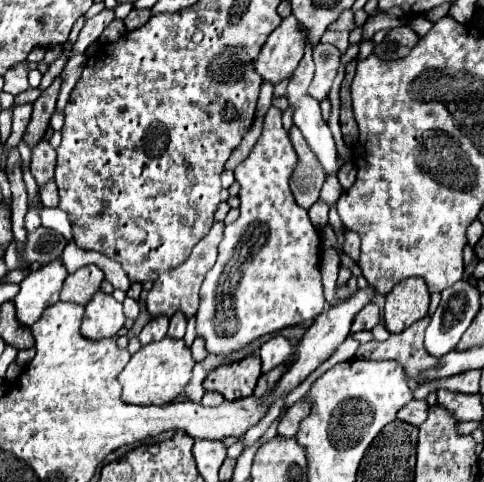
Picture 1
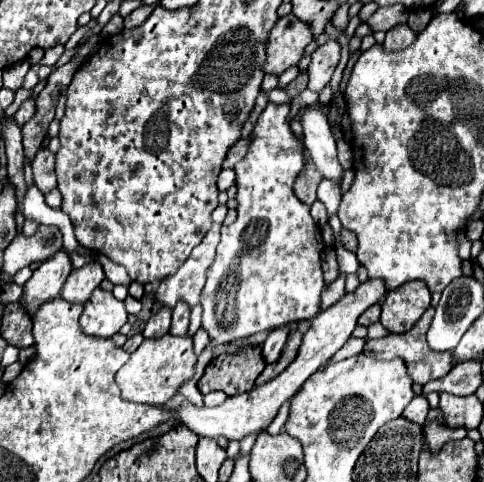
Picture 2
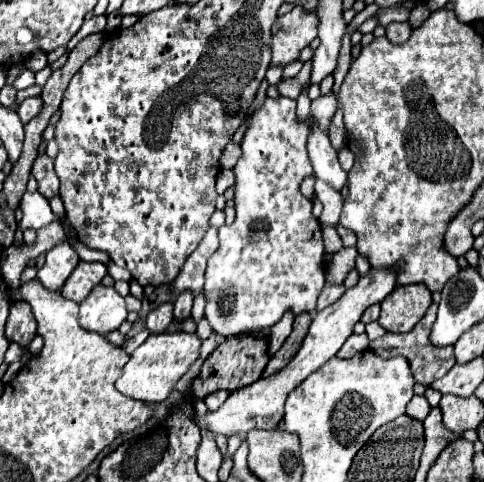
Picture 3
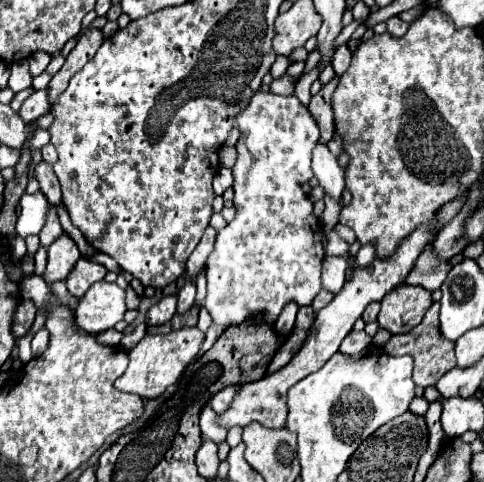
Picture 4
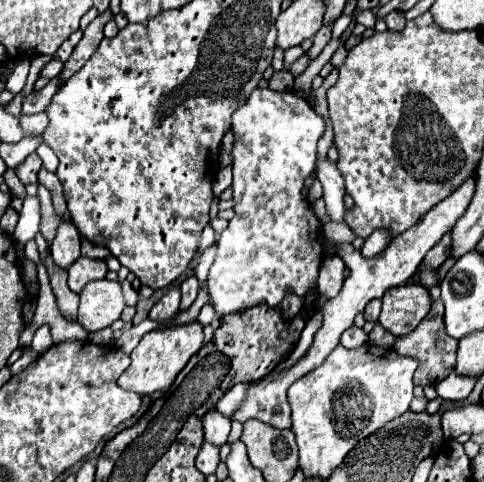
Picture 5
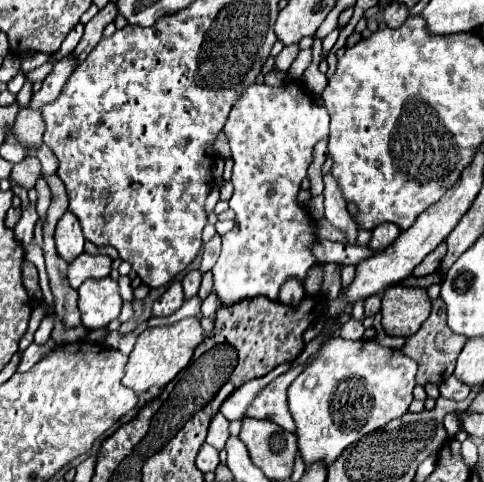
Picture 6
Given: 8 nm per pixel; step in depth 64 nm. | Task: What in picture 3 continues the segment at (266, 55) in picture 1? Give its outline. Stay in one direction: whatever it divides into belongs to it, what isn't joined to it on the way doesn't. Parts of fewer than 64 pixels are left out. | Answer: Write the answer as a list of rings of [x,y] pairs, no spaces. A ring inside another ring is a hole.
[[[300,4],[292,12],[278,16],[272,26],[272,64],[286,66],[298,60],[300,50],[316,38],[318,24],[318,16]]]

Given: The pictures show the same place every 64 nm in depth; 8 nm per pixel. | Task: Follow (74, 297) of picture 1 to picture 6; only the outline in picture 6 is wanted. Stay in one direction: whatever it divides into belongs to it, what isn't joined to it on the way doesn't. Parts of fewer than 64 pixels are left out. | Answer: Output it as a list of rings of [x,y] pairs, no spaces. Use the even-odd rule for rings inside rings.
[[[82,252],[74,262],[70,262],[68,268],[68,282],[72,288],[80,288],[84,280],[88,278],[106,278],[112,270],[112,258],[106,254],[86,254]]]

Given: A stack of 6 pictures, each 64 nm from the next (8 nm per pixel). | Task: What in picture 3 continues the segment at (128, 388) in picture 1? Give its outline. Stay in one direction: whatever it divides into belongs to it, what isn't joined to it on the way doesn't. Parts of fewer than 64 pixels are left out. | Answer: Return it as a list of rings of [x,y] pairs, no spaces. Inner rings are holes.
[[[164,332],[164,334],[152,334],[146,338],[144,344],[140,344],[132,354],[130,362],[122,368],[122,376],[116,380],[116,388],[136,400],[142,402],[162,402],[170,394],[172,386],[188,372],[192,362],[200,354],[202,340],[196,332]]]

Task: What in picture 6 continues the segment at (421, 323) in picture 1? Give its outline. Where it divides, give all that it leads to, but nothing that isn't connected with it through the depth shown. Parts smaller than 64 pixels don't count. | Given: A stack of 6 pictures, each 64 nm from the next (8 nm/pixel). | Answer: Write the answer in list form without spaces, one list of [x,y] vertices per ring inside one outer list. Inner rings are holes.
[[[442,298],[432,300],[432,314],[428,316],[426,324],[406,340],[402,352],[406,352],[410,358],[414,358],[418,362],[418,374],[416,374],[416,382],[418,384],[428,384],[428,382],[436,382],[440,384],[442,380],[450,378],[454,368],[456,368],[456,358],[462,352],[466,344],[466,336],[460,336],[456,332],[450,330],[450,326],[446,324],[446,304]]]

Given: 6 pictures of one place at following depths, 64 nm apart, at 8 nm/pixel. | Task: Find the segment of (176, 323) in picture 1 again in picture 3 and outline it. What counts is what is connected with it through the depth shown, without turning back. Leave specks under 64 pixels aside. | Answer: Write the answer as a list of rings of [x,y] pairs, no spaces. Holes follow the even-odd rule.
[[[184,290],[178,294],[178,298],[174,300],[174,318],[176,320],[184,320],[190,316],[190,310],[192,310],[192,292],[190,290]]]

